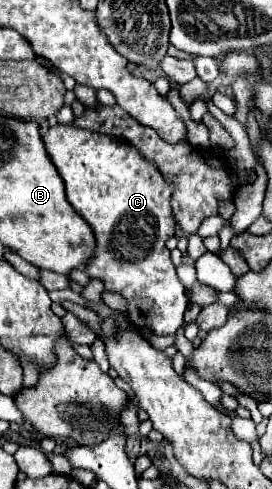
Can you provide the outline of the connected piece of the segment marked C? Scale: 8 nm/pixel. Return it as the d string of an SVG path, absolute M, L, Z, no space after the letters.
M55 124L43 142L65 182L67 200L95 234L97 246L85 272L101 280L105 292L121 294L127 300L127 318L135 328L147 328L157 336L175 334L189 304L187 288L177 278L165 246L175 236L171 208L175 186L165 180L157 164L125 140L87 132L73 124Z

